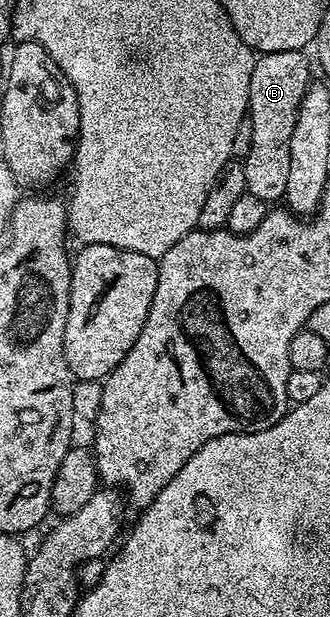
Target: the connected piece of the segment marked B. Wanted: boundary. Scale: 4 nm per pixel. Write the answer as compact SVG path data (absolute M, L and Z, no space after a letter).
M302 50L259 54L253 64L253 76L249 79L247 112L253 120L253 144L249 156L242 159L245 184L248 194L258 196L268 204L278 203L275 201L283 198L285 184L289 181L289 142L297 124L301 100L313 81L307 56Z

